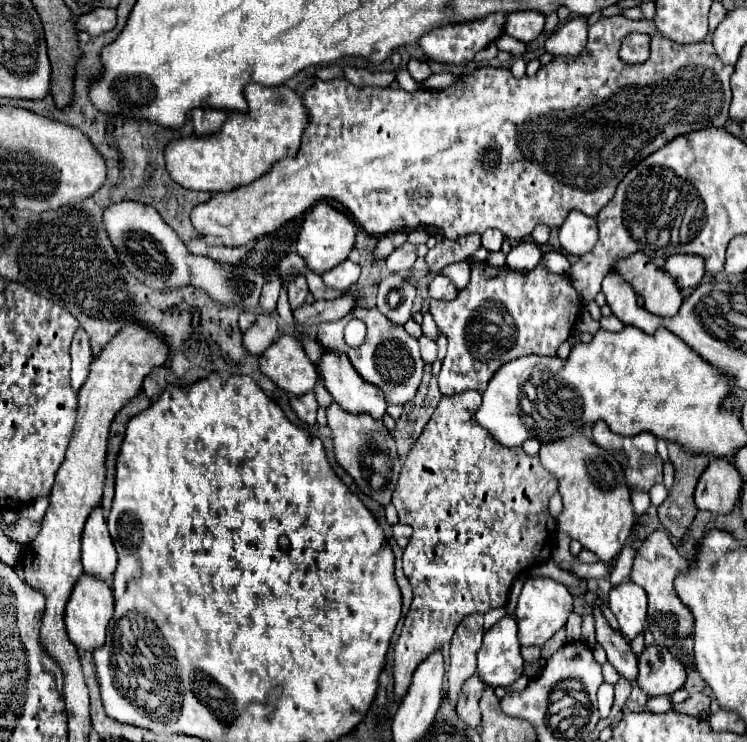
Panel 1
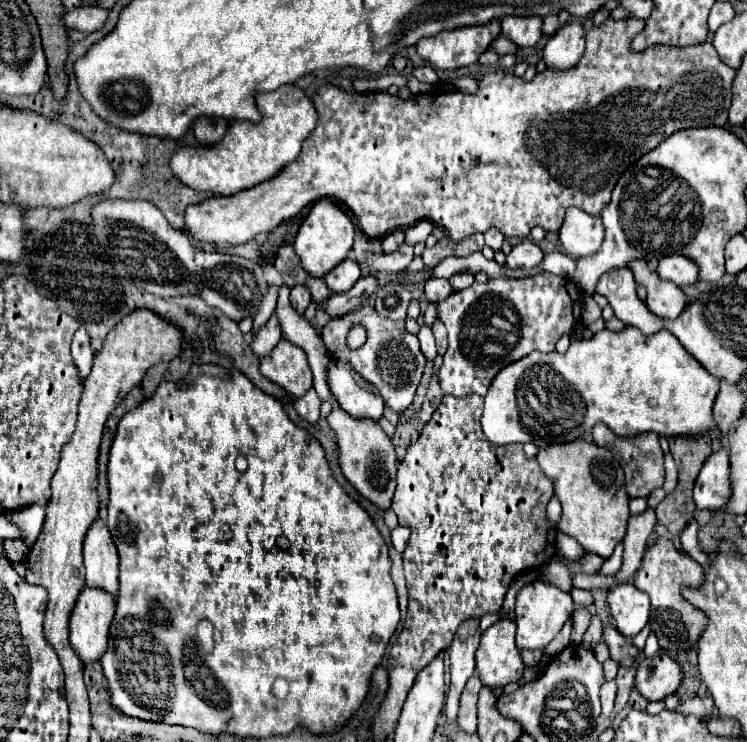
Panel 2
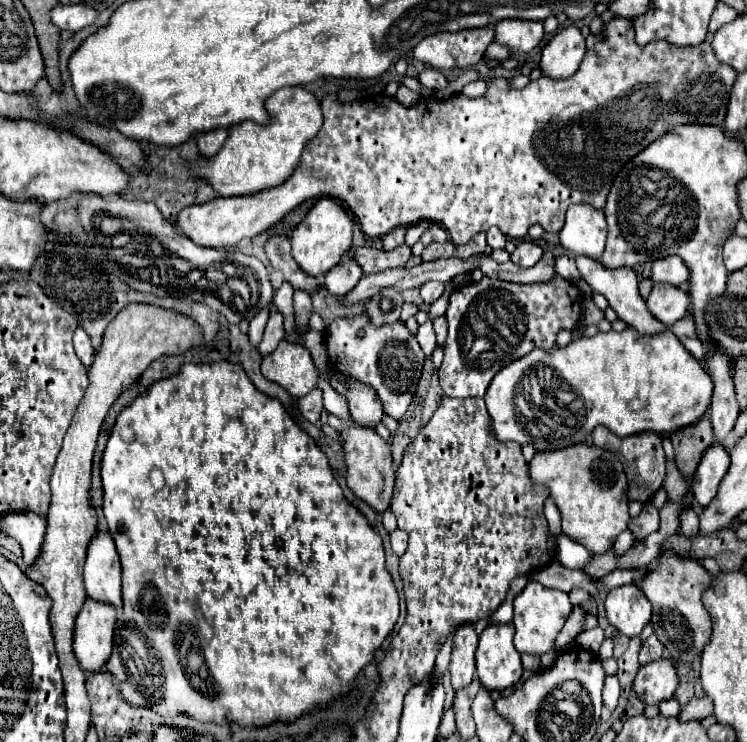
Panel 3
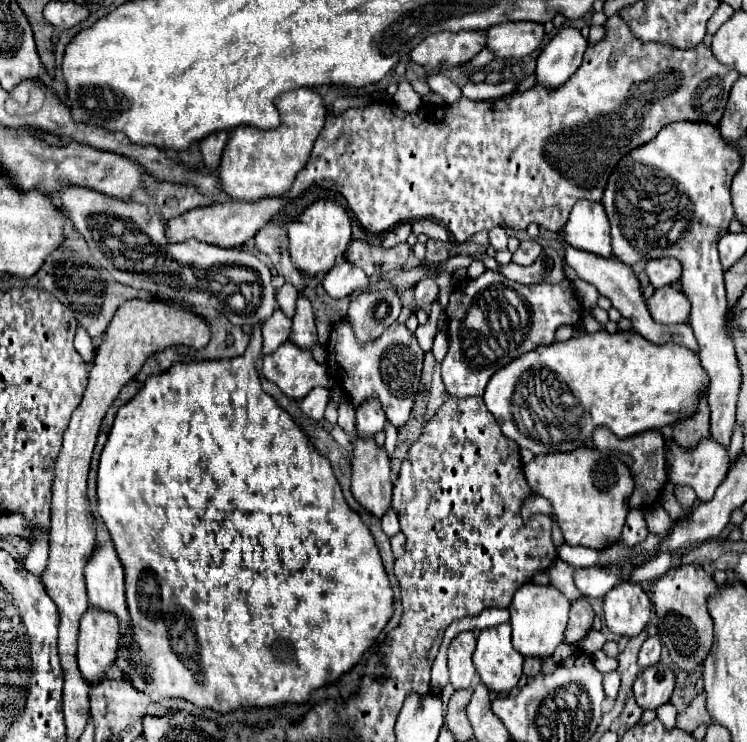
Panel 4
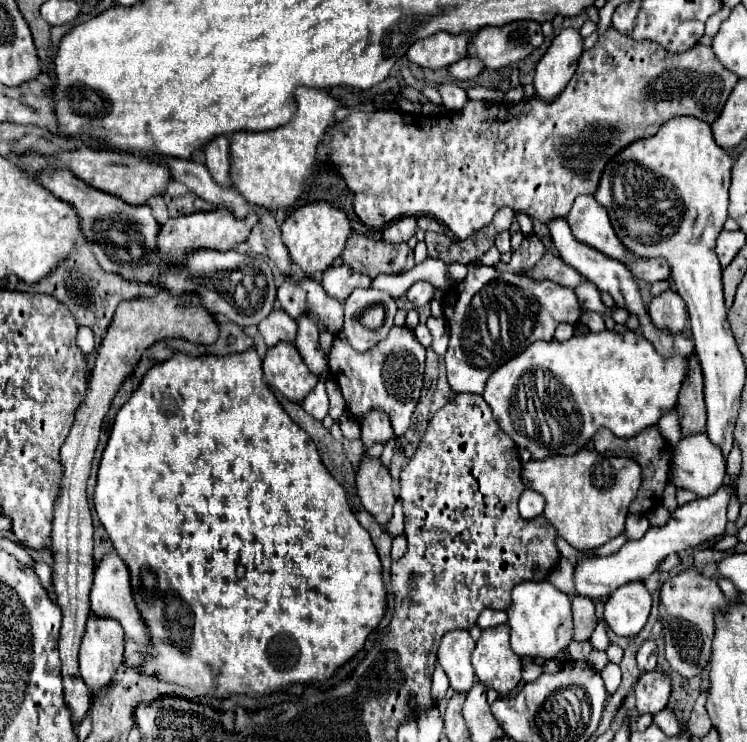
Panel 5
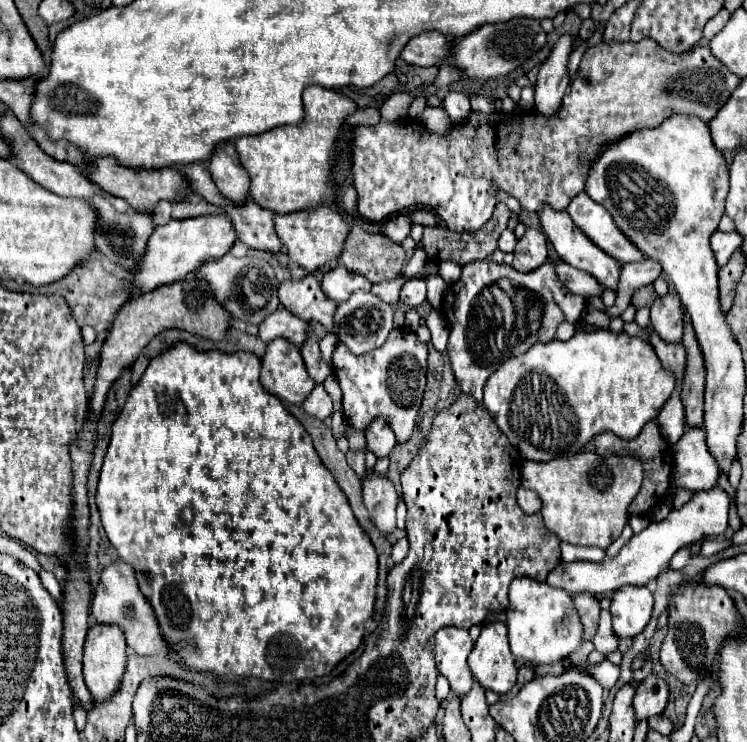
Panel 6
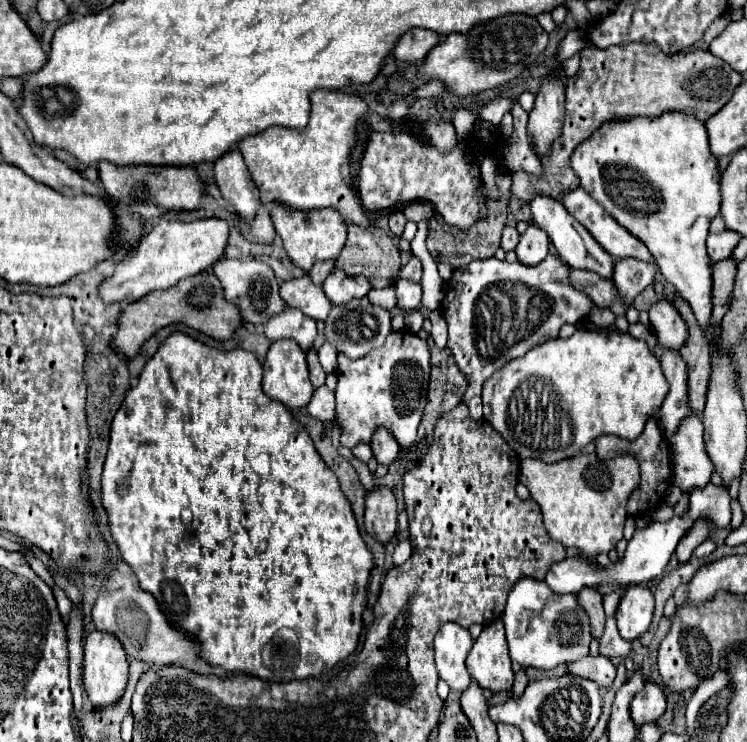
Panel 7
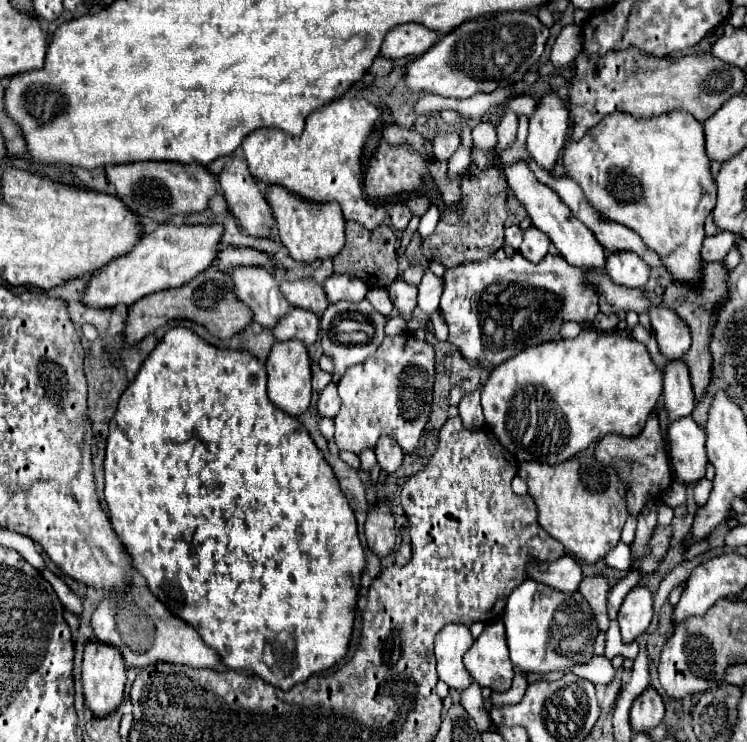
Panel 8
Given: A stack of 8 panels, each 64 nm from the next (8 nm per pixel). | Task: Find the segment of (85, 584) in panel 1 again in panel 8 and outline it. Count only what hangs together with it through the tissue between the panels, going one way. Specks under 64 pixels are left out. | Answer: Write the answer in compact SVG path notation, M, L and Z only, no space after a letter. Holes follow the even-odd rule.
M90 638L82 662L82 690L86 706L92 710L94 716L104 716L112 712L124 700L124 686L126 686L126 664L120 648L114 644L106 644L98 638Z

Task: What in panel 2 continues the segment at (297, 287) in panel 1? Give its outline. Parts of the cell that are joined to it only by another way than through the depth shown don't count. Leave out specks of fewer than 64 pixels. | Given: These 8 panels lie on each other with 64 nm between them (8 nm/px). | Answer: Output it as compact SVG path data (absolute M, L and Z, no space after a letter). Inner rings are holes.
M296 284L296 286L292 288L292 292L290 292L290 302L292 302L292 308L294 308L296 312L304 312L306 306L310 304L310 300L312 300L312 296L310 296L310 292L308 292L308 288L306 288L304 284Z

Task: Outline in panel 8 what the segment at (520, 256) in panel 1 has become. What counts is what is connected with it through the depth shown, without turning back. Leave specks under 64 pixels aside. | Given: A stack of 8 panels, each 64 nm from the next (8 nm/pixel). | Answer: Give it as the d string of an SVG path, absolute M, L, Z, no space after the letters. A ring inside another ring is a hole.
M530 226L524 232L524 240L522 240L518 252L530 262L540 262L548 254L548 248L550 248L548 236L544 232L540 232L536 226Z

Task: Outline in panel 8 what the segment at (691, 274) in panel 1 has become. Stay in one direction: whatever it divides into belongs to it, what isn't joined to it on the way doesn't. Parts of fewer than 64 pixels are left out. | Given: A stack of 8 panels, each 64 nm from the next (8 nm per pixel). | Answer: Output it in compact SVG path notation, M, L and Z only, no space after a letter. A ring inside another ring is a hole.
M616 252L608 254L606 274L626 288L644 288L644 284L650 278L650 268L640 260L638 256L632 256L632 252Z

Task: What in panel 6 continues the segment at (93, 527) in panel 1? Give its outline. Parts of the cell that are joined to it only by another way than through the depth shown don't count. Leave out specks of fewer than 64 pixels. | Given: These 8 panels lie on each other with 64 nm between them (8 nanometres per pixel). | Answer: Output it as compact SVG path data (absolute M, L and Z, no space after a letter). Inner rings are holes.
M116 560L104 566L100 574L100 582L92 596L92 614L100 624L118 624L124 630L126 644L136 650L140 656L168 656L168 648L164 648L164 640L160 640L160 628L156 628L156 618L152 616L152 608L148 608L148 600L140 596L132 566Z

